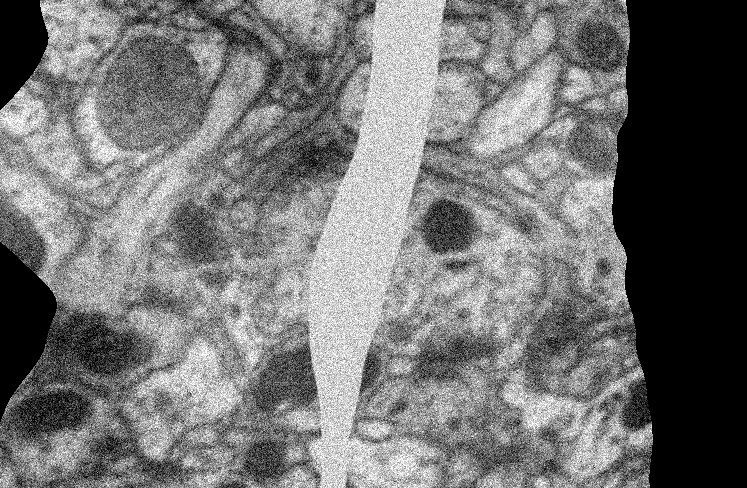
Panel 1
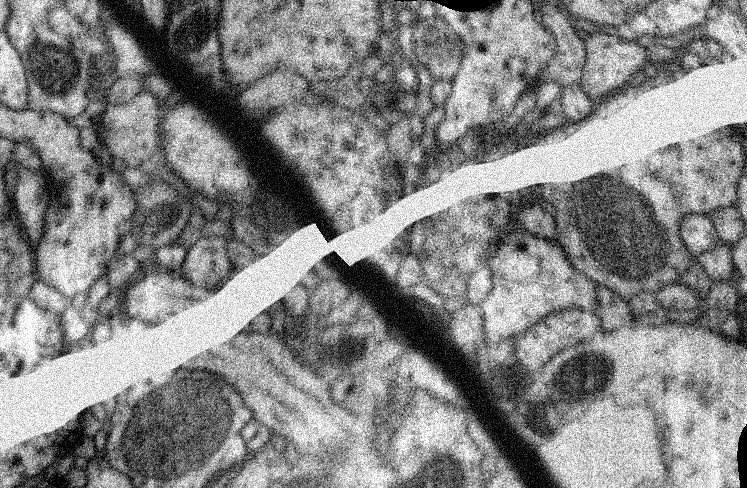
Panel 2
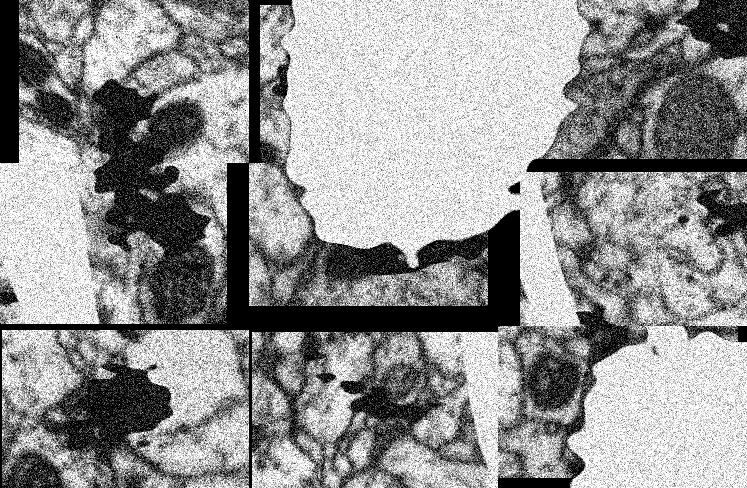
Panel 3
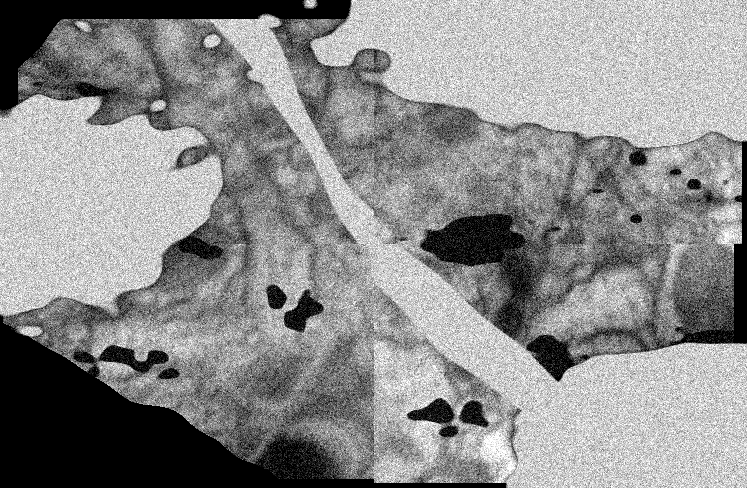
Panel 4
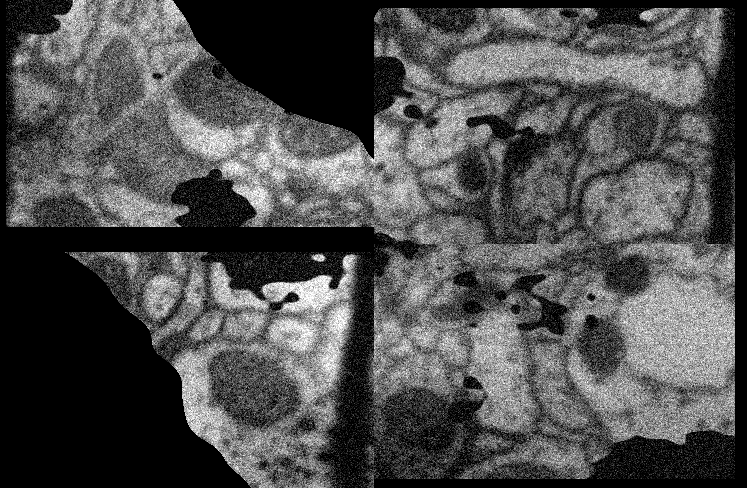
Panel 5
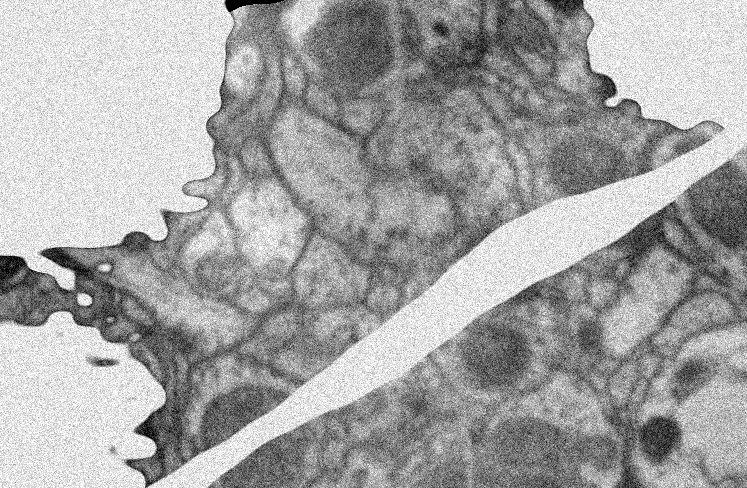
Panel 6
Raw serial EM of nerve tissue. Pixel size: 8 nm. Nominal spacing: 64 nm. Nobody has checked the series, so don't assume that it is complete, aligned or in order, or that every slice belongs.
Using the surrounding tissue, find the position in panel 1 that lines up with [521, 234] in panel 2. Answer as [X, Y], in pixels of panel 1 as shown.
[438, 461]

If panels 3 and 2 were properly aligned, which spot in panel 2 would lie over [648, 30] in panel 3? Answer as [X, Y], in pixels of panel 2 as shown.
[529, 95]

